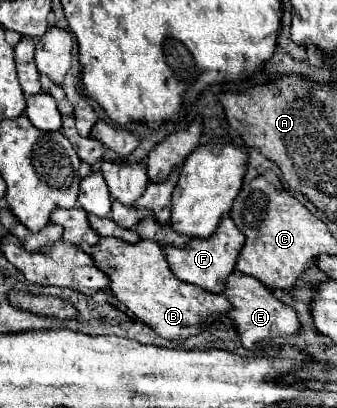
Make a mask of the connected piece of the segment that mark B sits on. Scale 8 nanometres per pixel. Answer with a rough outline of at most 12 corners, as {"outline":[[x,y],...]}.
{"outline":[[155,241],[79,245],[119,303],[191,337],[229,301],[177,279]]}

